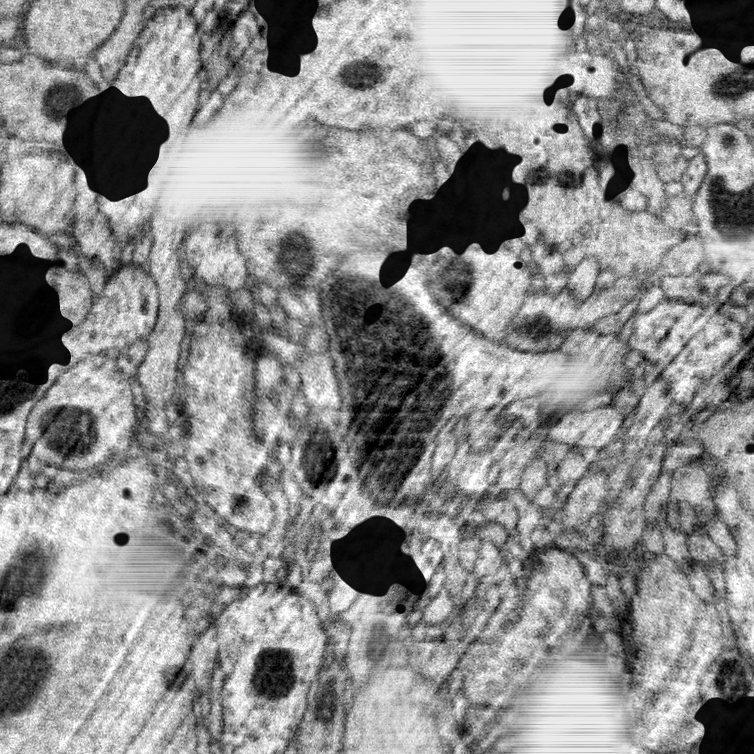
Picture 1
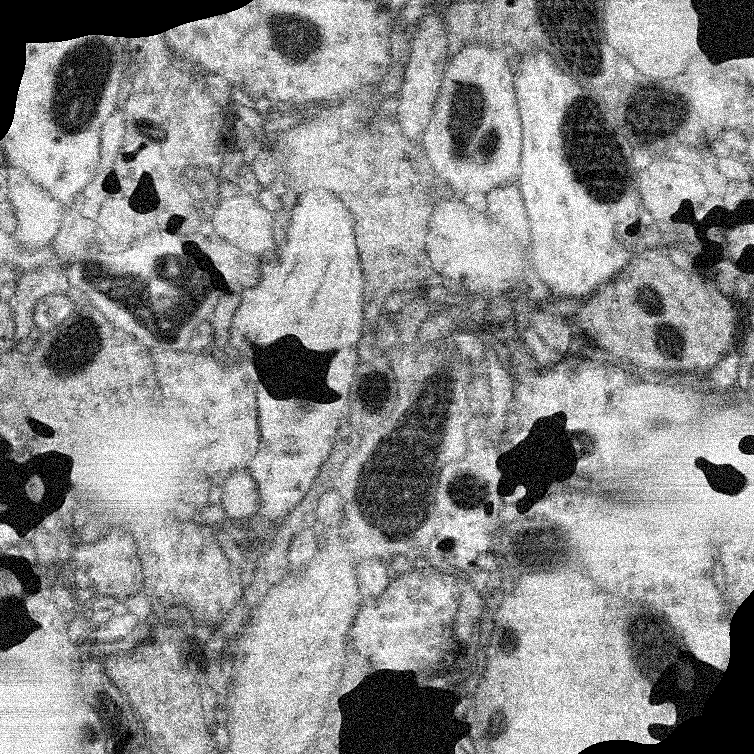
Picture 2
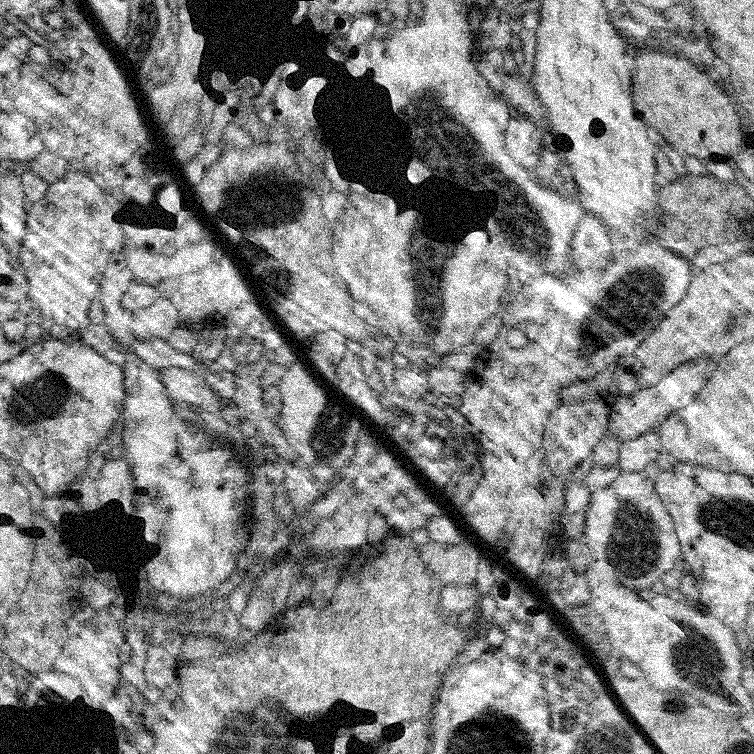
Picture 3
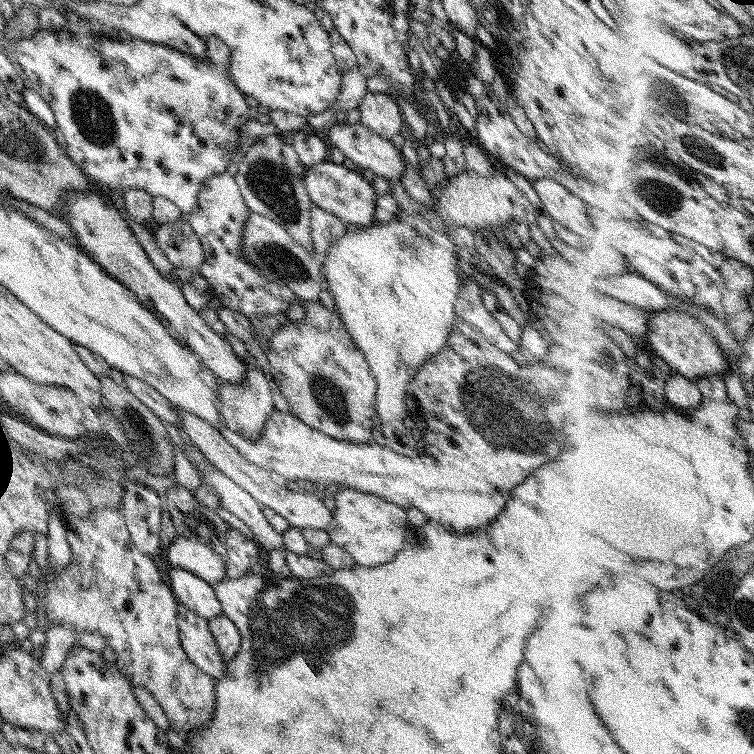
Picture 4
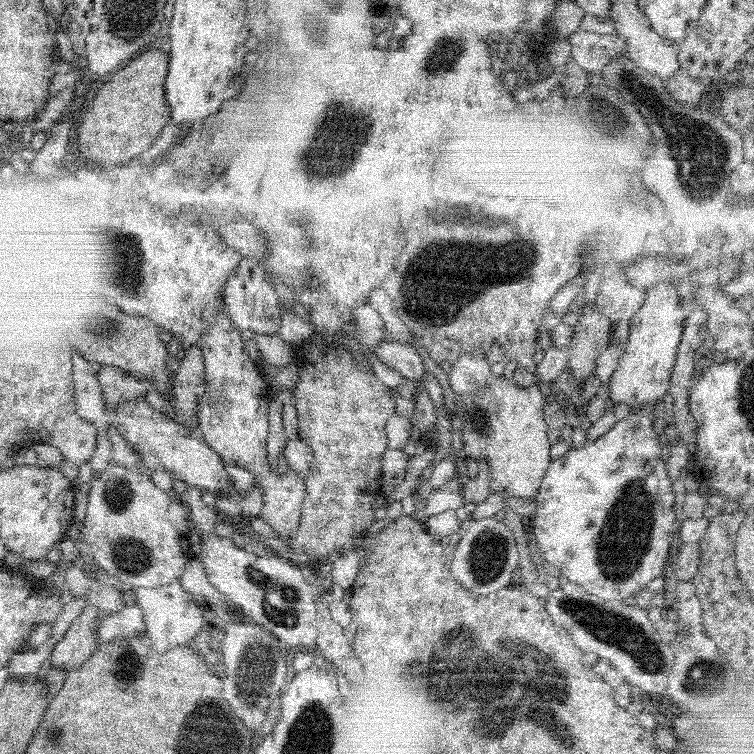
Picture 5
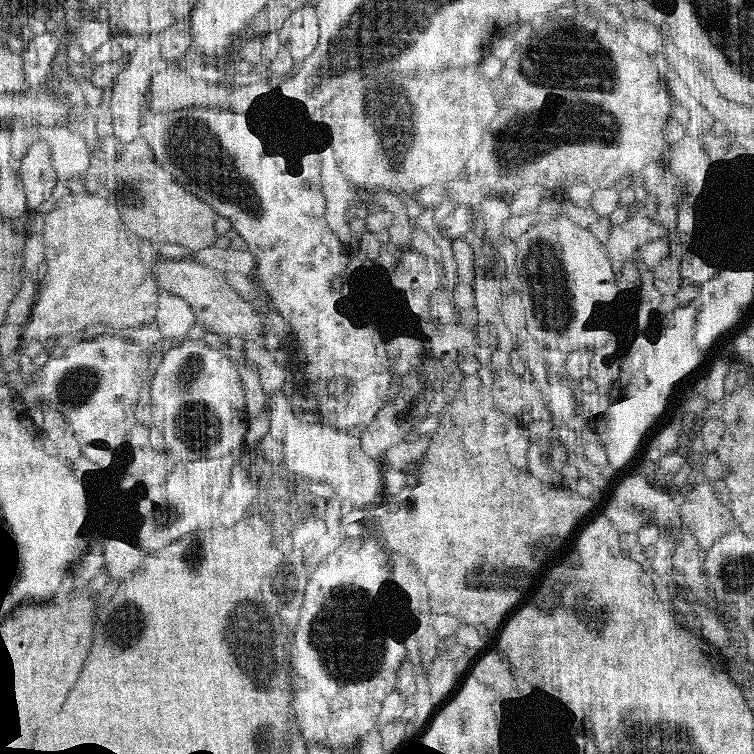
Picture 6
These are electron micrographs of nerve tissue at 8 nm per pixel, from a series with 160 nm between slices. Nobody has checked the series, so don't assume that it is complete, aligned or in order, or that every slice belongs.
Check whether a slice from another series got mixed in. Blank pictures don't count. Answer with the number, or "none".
4

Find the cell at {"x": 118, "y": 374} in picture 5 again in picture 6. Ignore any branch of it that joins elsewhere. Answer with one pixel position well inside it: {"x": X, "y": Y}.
{"x": 229, "y": 260}

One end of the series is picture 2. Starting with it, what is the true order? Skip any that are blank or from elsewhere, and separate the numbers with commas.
2, 1, 3, 6, 5

